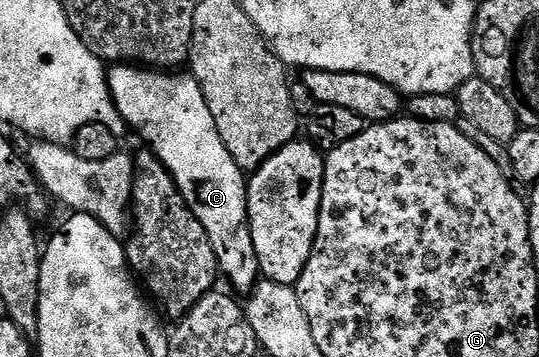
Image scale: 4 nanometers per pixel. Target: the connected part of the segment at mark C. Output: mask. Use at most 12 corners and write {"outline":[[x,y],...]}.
{"outline":[[113,65],[126,128],[207,229],[223,279],[262,278],[247,175],[192,73]]}

